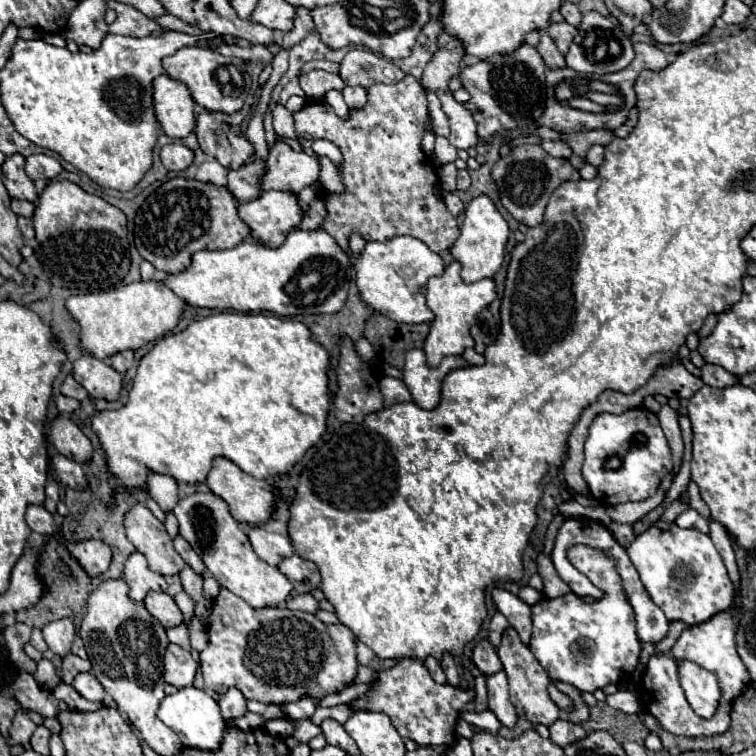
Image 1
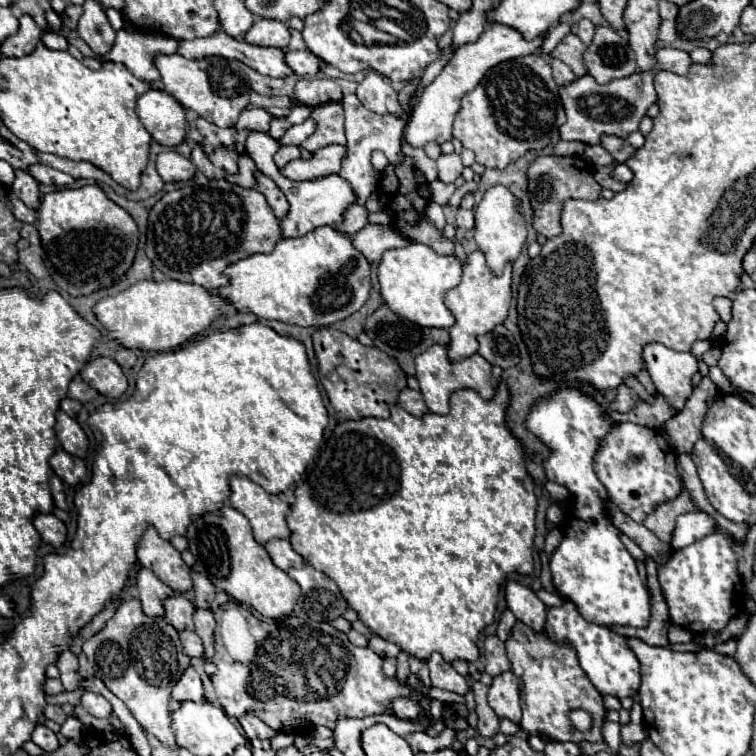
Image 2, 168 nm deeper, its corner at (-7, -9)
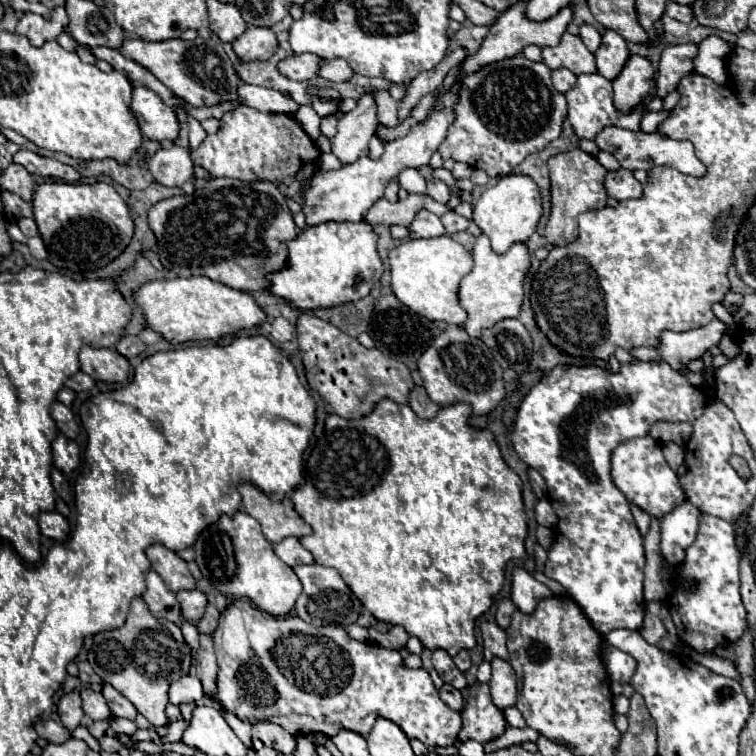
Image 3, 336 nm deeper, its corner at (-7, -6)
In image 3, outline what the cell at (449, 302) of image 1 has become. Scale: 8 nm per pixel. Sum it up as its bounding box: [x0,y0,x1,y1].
[458,234,530,338]

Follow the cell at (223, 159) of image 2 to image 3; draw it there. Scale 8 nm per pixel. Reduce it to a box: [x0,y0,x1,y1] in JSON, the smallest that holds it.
[190,106,320,202]

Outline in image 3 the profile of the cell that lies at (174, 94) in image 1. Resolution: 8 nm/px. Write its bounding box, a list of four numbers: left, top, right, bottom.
[130,86,178,142]

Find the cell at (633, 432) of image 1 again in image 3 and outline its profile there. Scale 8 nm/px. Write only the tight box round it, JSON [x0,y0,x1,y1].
[612,436,686,518]

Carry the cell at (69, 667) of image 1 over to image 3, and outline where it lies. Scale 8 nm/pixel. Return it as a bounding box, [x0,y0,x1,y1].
[102,684,136,720]

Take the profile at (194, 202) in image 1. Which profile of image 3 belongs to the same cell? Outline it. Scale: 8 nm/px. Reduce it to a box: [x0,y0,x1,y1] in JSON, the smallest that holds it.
[148,178,296,292]

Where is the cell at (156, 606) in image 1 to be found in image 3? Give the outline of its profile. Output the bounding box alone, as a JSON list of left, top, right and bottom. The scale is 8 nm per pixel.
[176,590,208,624]

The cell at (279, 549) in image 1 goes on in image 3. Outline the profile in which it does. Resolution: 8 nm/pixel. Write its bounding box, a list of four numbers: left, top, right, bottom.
[274,538,314,566]

